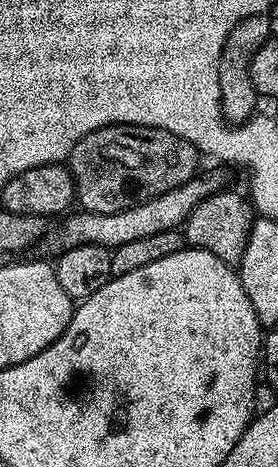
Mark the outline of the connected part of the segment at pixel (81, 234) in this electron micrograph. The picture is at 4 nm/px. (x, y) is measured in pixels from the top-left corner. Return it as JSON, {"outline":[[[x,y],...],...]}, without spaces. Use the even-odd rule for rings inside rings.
{"outline":[[[198,173],[192,179],[171,189],[167,193],[157,195],[148,199],[145,203],[135,205],[126,211],[119,213],[91,213],[90,211],[74,210],[66,214],[60,220],[57,228],[46,234],[43,243],[53,250],[53,253],[60,253],[66,247],[75,245],[103,245],[110,249],[119,245],[127,245],[127,241],[135,241],[139,237],[151,237],[151,233],[160,231],[175,231],[184,224],[185,218],[203,201],[208,195],[214,195],[216,191],[222,190],[223,183],[217,175],[204,175]],[[74,214],[74,215],[73,215]]]}

